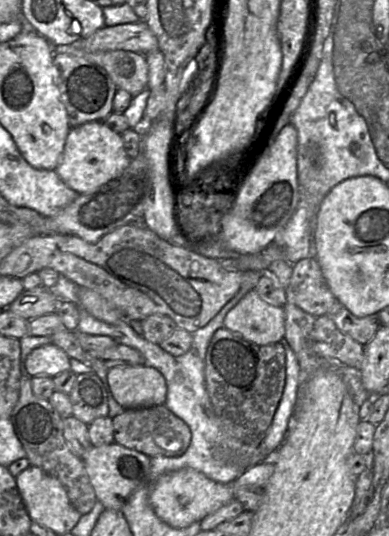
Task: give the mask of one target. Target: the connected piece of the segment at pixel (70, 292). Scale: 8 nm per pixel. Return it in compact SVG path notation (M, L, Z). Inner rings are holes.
M249 270L243 276L241 287L237 294L229 300L224 307L212 318L204 327L192 334L192 345L189 351L180 356L173 356L158 344L147 341L138 335L129 325L127 320L121 320L116 324L108 324L91 316L81 305L78 298L78 287L71 280L59 274L56 284L50 288L52 292L61 300L74 303L79 310L79 322L77 332L90 335L102 335L112 338L117 344L129 346L137 350L144 359L144 365L158 370L165 379L167 386L166 400L164 406L175 416L186 423L190 429L191 441L185 453L179 457L155 456L150 457L150 479L156 481L163 474L189 468L204 474L207 478L222 484L227 484L237 479L244 469L238 464L240 455L247 455L249 462L261 463L267 455L260 447L252 448L243 444L225 432L221 421L215 415L208 393L205 387L204 368L205 356L208 345L213 334L219 328L224 327L223 322L227 313L244 297L244 295L254 289L259 278L264 272ZM229 449L235 452L236 456L229 457Z

